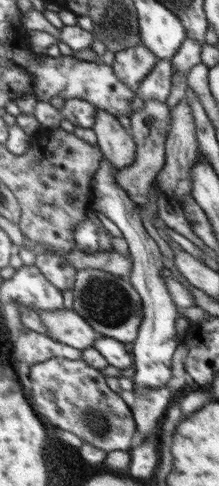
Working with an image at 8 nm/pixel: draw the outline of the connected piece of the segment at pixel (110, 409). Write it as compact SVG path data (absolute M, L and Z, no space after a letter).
M53 357L31 365L30 385L32 407L44 421L60 425L60 429L75 433L83 442L107 453L130 448L137 427L133 412L121 394L109 388L101 370L94 369L82 359Z

